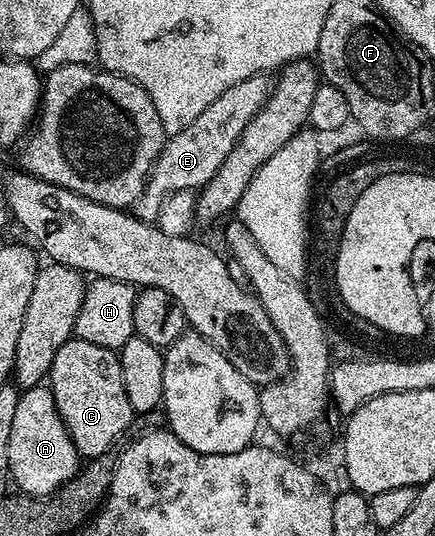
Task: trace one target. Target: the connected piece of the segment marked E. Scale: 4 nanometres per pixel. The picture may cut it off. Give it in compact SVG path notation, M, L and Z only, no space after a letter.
M265 73L253 74L248 76L248 80L240 80L240 84L232 84L232 88L224 88L222 95L216 96L216 100L212 100L212 104L208 104L208 108L204 108L204 112L200 112L200 116L196 116L196 120L187 122L185 126L180 128L180 132L167 137L160 156L155 160L154 167L150 169L150 177L146 179L144 192L132 207L133 217L138 218L141 222L157 223L161 206L169 201L174 193L181 190L198 192L209 184L224 160L227 159L228 154L236 148L237 141L240 140L241 134L248 127L249 122L257 116L262 106L269 101L272 82L271 79L269 82L266 78L269 77Z

